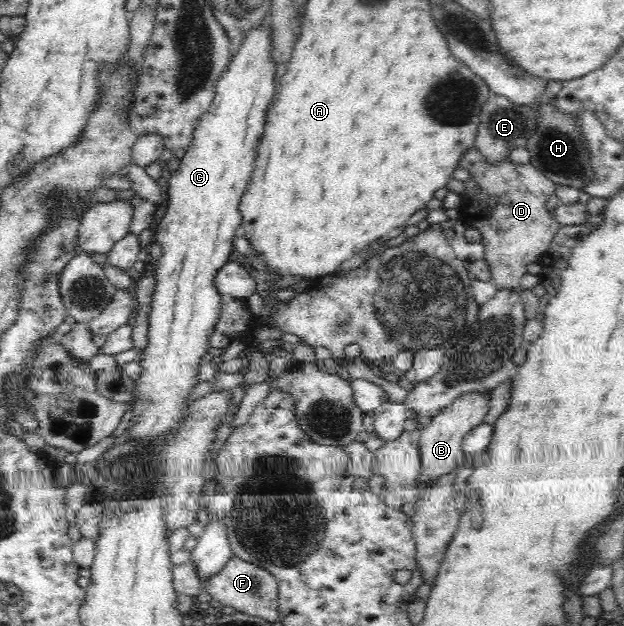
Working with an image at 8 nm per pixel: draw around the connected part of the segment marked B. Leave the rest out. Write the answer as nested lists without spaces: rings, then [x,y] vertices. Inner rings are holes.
[[[490,390],[485,393],[471,391],[459,395],[451,405],[442,409],[431,423],[422,431],[419,439],[419,456],[421,457],[421,469],[419,474],[419,491],[426,489],[426,482],[433,482],[438,478],[453,472],[462,461],[462,442],[467,433],[476,425],[485,421],[490,408]]]

